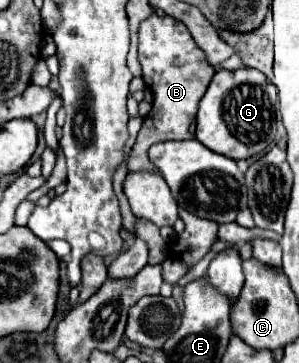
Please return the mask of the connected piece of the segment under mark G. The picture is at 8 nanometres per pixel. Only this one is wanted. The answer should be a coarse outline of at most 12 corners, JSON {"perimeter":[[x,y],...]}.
{"perimeter":[[218,69],[196,115],[208,149],[250,159],[276,135],[276,87]]}

